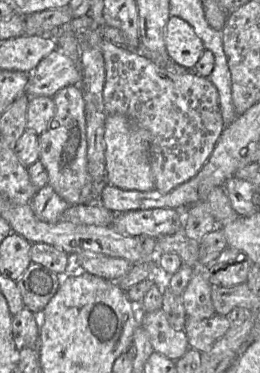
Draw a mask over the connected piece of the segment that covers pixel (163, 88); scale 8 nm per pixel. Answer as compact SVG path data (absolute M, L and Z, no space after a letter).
M103 38L100 50L105 64L104 111L107 115L123 115L149 132L155 188L160 193L169 193L201 170L226 127L219 108L218 91L208 77L192 71L166 70L137 49Z

